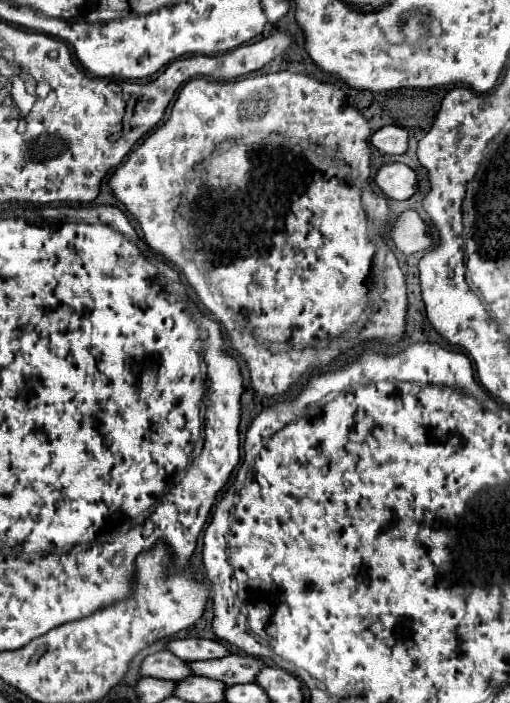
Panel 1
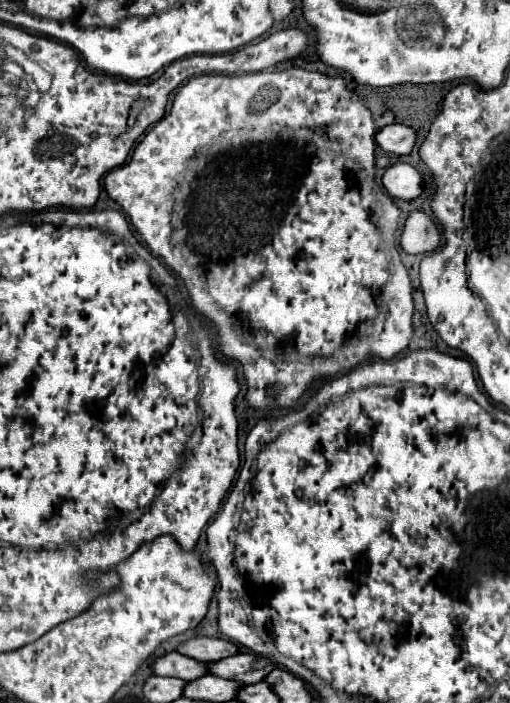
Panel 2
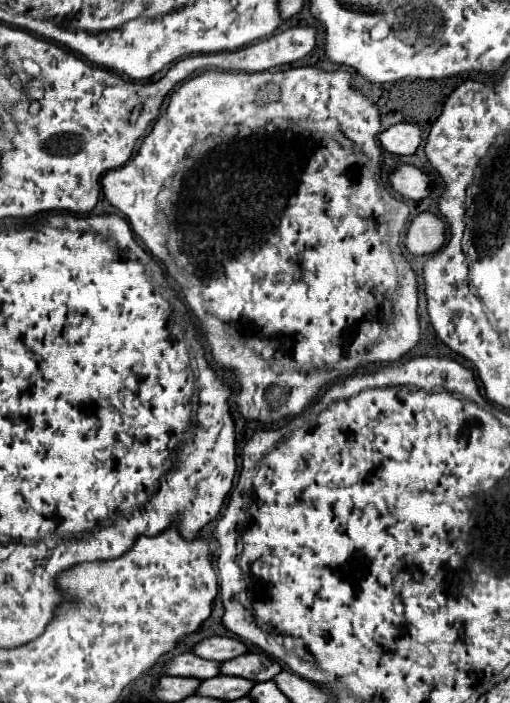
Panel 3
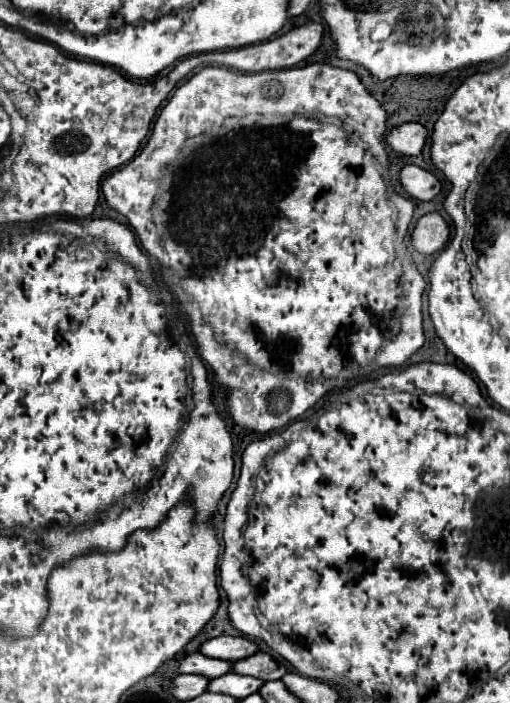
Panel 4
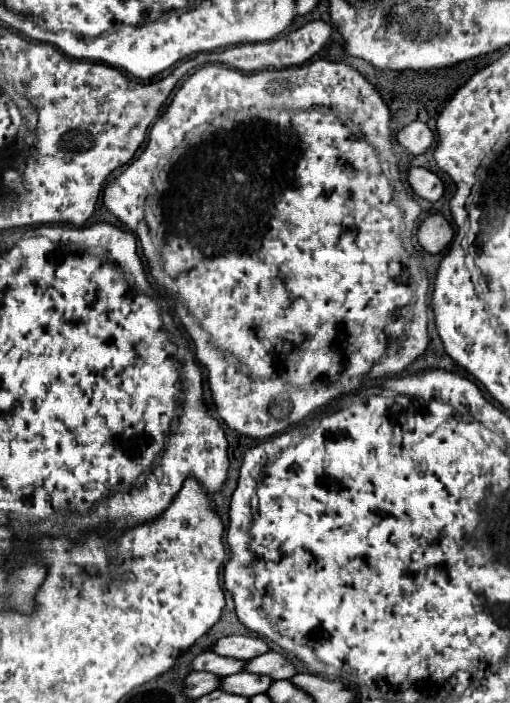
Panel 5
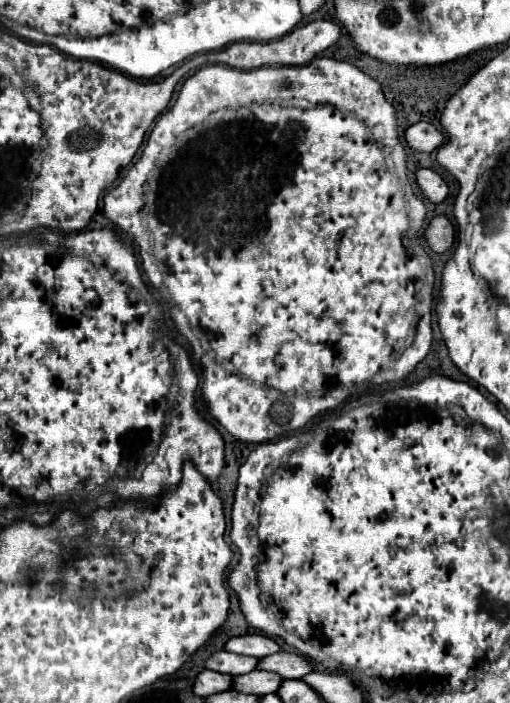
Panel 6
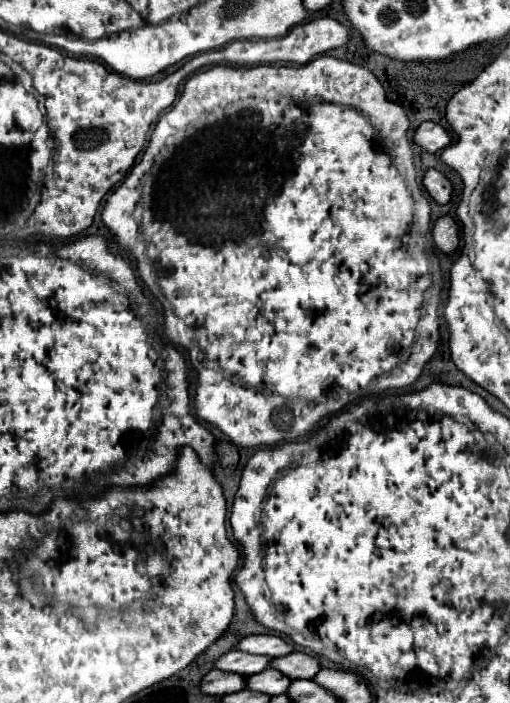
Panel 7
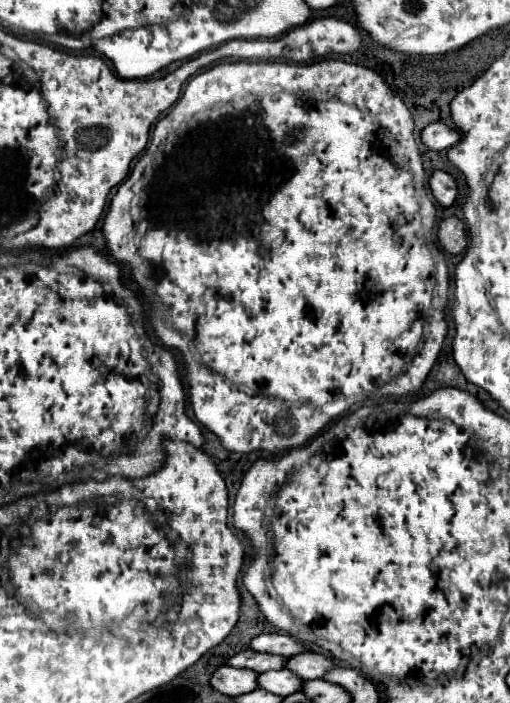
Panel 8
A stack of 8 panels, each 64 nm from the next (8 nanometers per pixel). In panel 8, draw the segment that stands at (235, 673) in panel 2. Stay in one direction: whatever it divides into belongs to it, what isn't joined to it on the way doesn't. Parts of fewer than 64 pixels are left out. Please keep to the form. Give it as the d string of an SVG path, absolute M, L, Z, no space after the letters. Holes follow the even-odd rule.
M302 652L302 654L290 656L286 660L284 668L294 672L302 680L314 680L314 678L322 678L322 674L326 674L326 670L332 668L332 662L328 658L324 658L322 654Z

